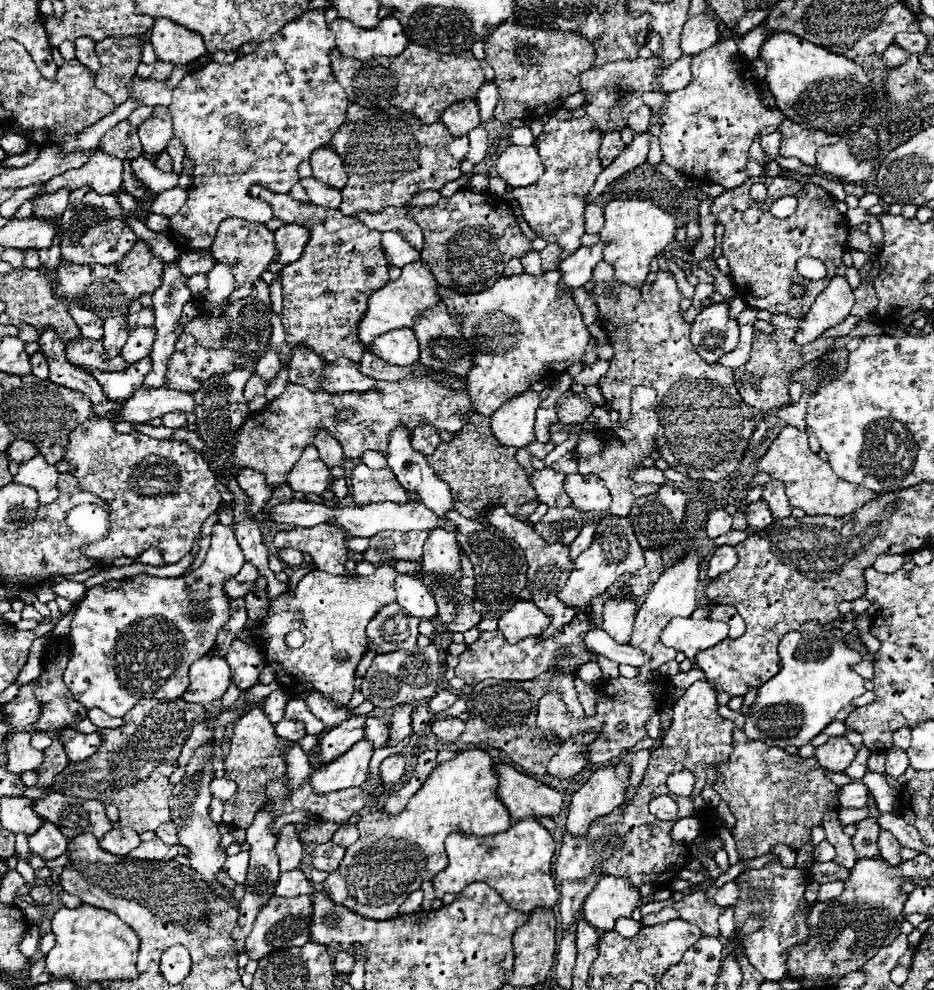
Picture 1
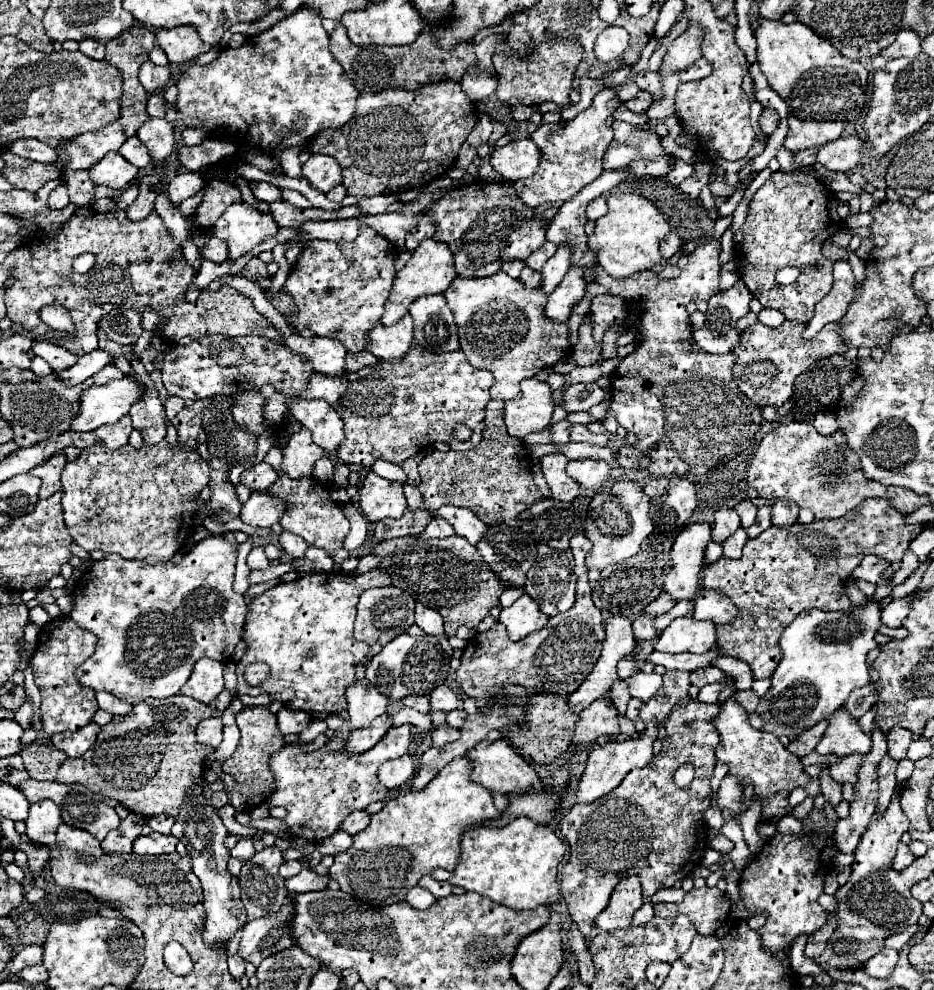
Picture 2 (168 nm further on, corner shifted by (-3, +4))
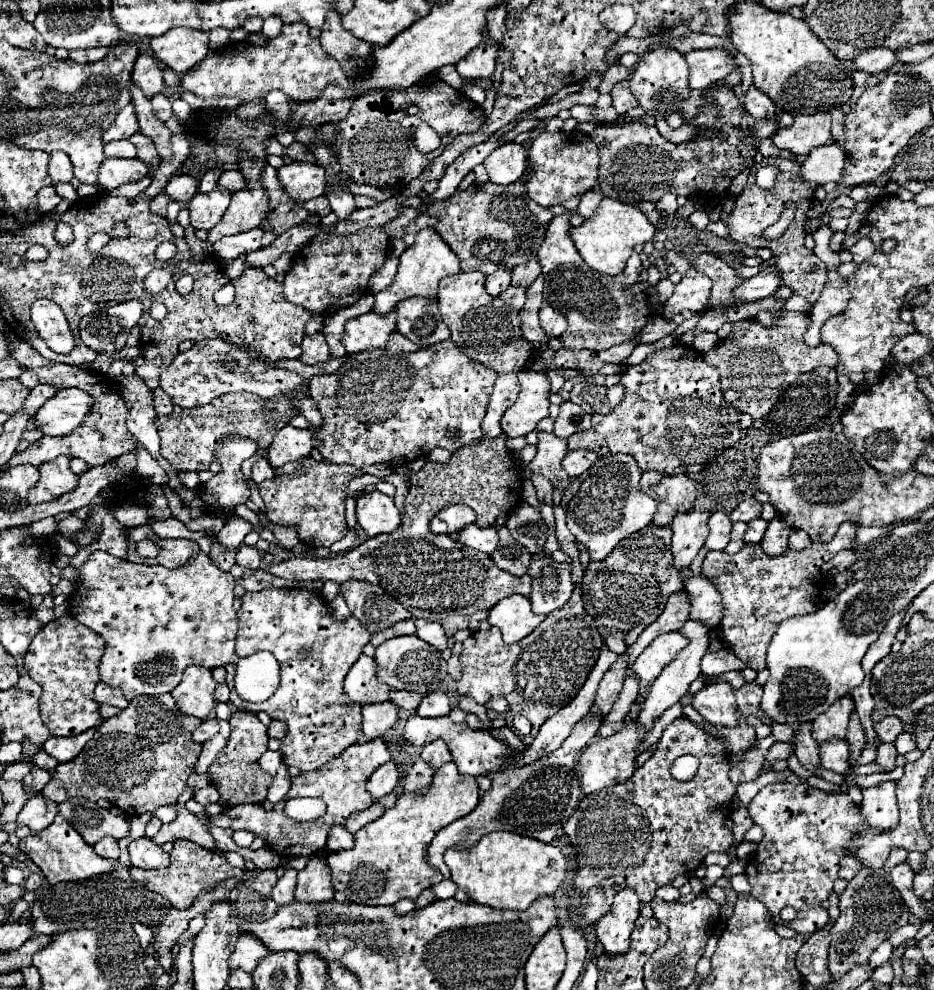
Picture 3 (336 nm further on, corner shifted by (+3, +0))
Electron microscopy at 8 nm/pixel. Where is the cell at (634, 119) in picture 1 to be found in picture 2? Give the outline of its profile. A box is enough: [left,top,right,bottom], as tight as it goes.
[626,92,652,114]

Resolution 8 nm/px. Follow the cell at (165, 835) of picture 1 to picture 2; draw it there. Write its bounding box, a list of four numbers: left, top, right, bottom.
[148,816,174,834]

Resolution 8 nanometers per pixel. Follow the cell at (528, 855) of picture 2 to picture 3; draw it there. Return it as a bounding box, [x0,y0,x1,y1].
[444,832,566,910]

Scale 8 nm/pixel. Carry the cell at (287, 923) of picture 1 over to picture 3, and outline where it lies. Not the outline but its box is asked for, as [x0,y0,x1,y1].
[228,934,270,972]

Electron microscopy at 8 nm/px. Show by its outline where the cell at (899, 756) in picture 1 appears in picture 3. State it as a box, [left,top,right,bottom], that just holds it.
[874,716,904,742]

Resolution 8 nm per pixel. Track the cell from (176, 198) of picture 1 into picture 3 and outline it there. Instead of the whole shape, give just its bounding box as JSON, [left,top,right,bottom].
[164,174,198,204]

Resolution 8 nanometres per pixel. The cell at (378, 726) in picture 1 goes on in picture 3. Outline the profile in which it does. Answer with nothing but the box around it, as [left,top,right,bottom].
[402,716,512,776]

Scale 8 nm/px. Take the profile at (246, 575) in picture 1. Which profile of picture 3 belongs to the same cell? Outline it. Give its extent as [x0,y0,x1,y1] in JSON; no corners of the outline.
[236,544,260,568]

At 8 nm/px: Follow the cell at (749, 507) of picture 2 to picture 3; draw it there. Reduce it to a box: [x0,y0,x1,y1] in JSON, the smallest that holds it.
[730,498,762,522]

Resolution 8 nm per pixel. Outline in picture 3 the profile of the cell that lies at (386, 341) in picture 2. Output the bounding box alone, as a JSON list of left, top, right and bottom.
[342,312,396,354]

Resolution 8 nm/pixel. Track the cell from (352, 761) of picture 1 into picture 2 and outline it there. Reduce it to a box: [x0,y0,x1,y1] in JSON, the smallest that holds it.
[344,714,392,756]

